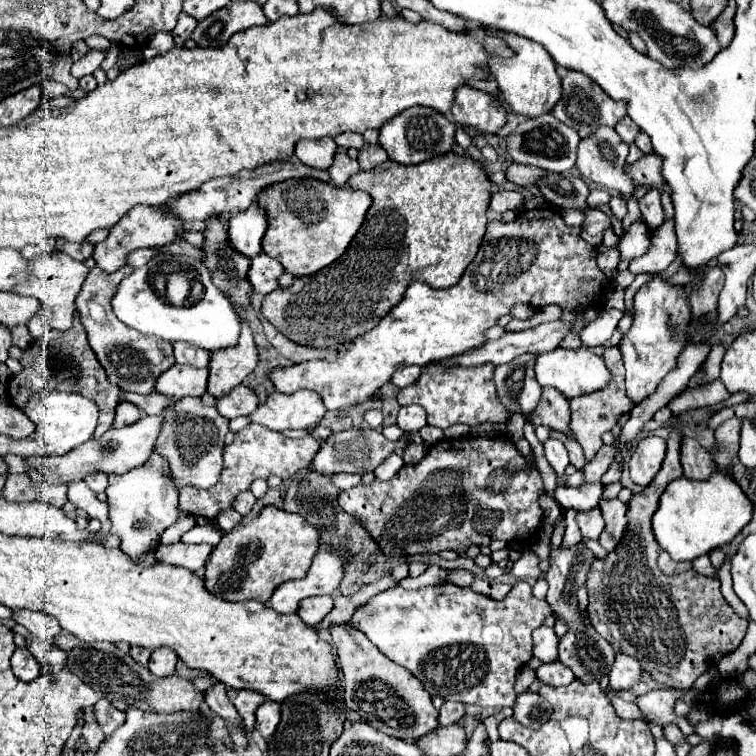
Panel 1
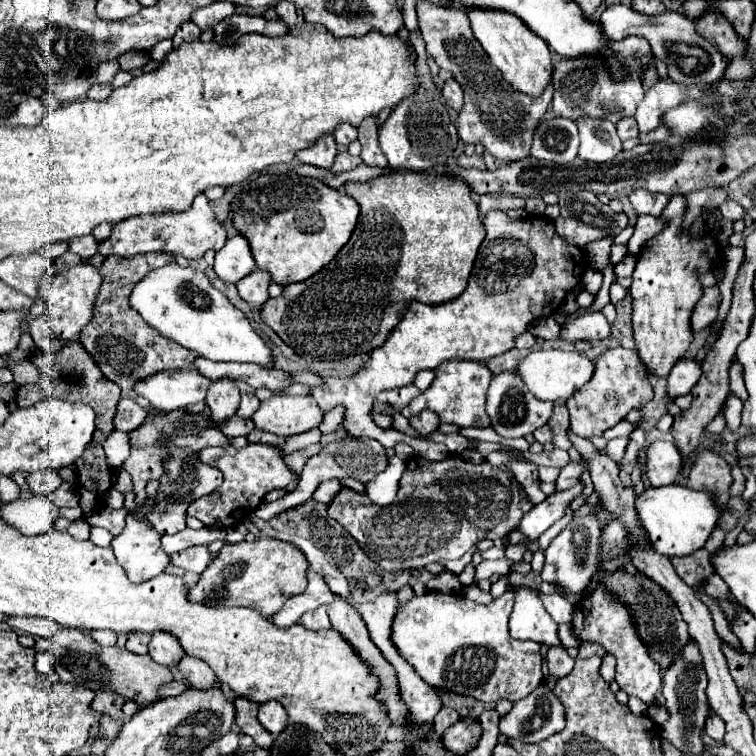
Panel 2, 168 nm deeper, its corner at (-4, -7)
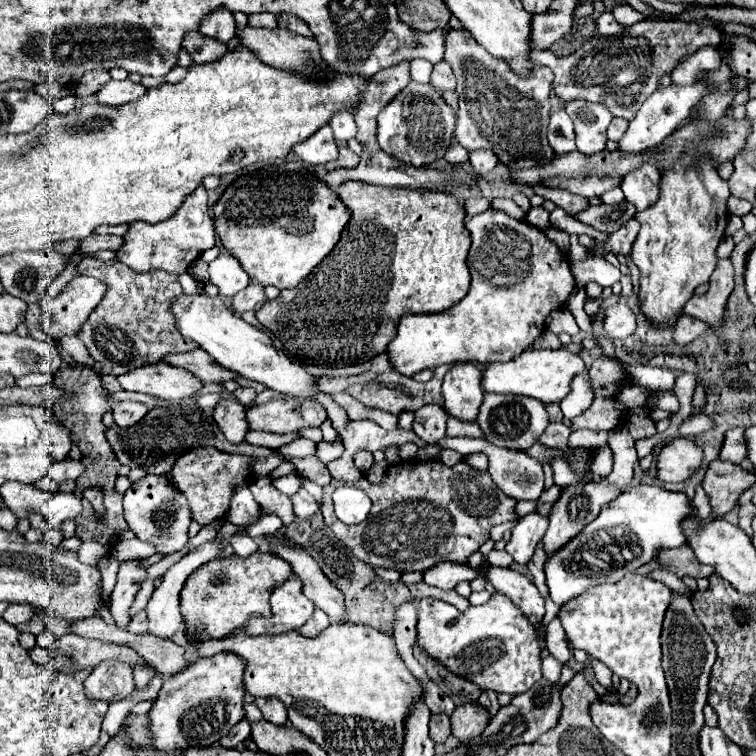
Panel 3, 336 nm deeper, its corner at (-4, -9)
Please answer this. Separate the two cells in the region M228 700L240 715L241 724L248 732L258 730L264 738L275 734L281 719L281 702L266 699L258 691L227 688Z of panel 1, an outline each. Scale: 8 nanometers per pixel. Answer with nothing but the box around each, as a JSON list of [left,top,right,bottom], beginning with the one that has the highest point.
[[227,688,266,732],[255,699,281,738]]

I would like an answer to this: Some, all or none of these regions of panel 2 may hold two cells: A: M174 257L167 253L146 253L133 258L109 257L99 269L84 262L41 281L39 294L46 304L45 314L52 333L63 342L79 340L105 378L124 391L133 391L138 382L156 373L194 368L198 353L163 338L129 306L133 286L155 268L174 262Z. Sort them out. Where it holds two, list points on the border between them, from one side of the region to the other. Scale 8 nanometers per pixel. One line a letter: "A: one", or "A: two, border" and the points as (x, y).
A: two, border (98, 269), (101, 283), (94, 298), (91, 317), (79, 331), (78, 339)

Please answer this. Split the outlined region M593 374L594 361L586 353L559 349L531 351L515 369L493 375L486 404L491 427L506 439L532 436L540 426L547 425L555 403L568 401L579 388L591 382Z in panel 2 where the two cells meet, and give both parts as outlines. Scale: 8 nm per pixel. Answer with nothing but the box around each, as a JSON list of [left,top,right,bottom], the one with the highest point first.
[[515,349,595,403],[486,370,555,439]]

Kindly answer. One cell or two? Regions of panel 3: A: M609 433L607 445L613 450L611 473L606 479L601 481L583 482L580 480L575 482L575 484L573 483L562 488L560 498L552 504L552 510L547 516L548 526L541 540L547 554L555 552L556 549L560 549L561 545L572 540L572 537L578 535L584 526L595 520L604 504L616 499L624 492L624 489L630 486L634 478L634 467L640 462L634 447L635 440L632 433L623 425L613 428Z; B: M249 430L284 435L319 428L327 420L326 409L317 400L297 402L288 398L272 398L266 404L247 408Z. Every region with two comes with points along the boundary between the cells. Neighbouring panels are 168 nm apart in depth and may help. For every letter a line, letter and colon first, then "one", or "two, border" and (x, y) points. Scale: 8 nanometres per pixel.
A: one
B: one

